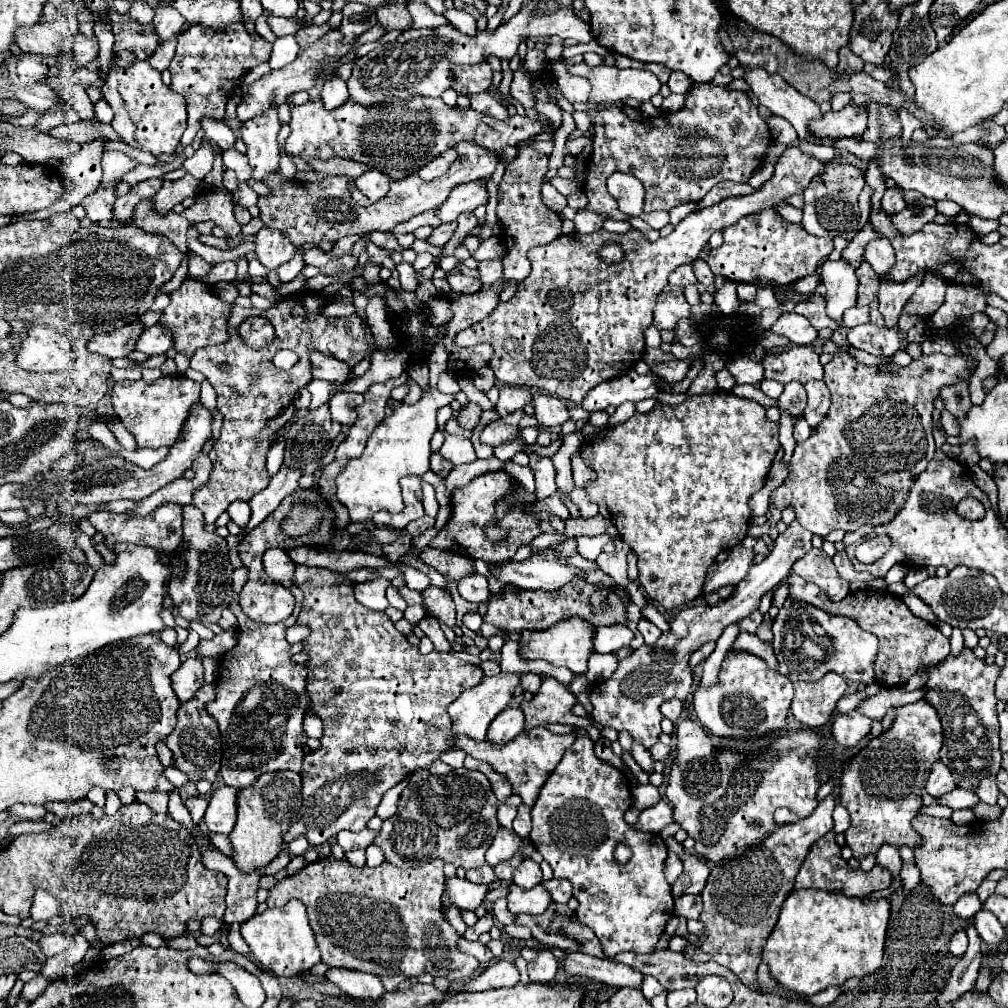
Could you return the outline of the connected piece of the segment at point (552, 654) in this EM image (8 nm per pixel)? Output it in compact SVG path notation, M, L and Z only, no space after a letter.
M572 617L572 619L560 621L560 625L552 625L546 631L522 631L520 653L522 653L522 657L544 659L556 667L566 667L576 675L584 675L588 657L594 651L592 637L594 637L594 625L590 625L586 619Z

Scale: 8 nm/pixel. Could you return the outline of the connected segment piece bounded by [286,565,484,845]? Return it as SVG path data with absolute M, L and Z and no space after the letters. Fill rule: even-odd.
M296 565L296 583L304 591L304 597L306 597L304 599L304 607L302 607L300 617L298 617L298 623L304 623L304 625L308 625L312 629L310 639L304 639L304 645L306 645L304 653L310 655L310 661L306 663L306 667L308 667L308 685L306 685L306 689L308 689L308 695L312 699L310 709L314 709L318 713L318 717L324 721L324 737L320 739L322 747L318 751L312 751L310 755L304 757L304 771L302 771L302 797L304 797L304 803L302 803L302 815L300 815L300 821L290 827L290 831L286 835L286 841L292 841L300 833L306 833L310 845L320 845L320 843L326 843L326 841L334 839L338 835L338 831L342 831L342 829L348 829L348 831L364 829L366 823L374 817L382 795L390 787L400 783L414 769L428 767L432 761L436 761L440 757L442 751L448 751L448 737L452 733L452 729L450 729L452 725L450 725L450 717L446 713L446 707L462 693L462 689L478 685L482 681L484 673L482 673L482 669L478 665L460 661L458 657L446 657L444 653L436 653L436 651L426 655L426 657L422 653L418 653L418 647L410 645L408 639L400 631L396 631L394 623L388 619L388 615L384 611L366 609L354 599L354 589L352 589L354 585L340 573L334 573L330 569Z

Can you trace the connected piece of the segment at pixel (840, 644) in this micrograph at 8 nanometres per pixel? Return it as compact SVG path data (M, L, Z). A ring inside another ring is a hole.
M790 599L778 611L772 625L772 647L778 659L778 673L796 681L818 681L834 671L848 681L874 681L874 661L878 653L878 637L860 629L854 619L836 617L812 605L798 605Z

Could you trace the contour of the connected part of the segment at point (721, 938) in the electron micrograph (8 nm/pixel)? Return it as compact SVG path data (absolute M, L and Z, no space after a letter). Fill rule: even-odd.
M828 795L820 801L808 819L800 819L792 825L780 825L772 837L746 849L738 857L714 865L706 887L700 893L704 903L700 913L700 921L704 923L704 937L698 937L698 945L688 943L682 953L698 963L716 961L728 967L750 991L760 991L756 971L762 961L762 949L778 921L784 899L794 889L794 877L798 875L808 849L832 829L834 805L836 799Z

